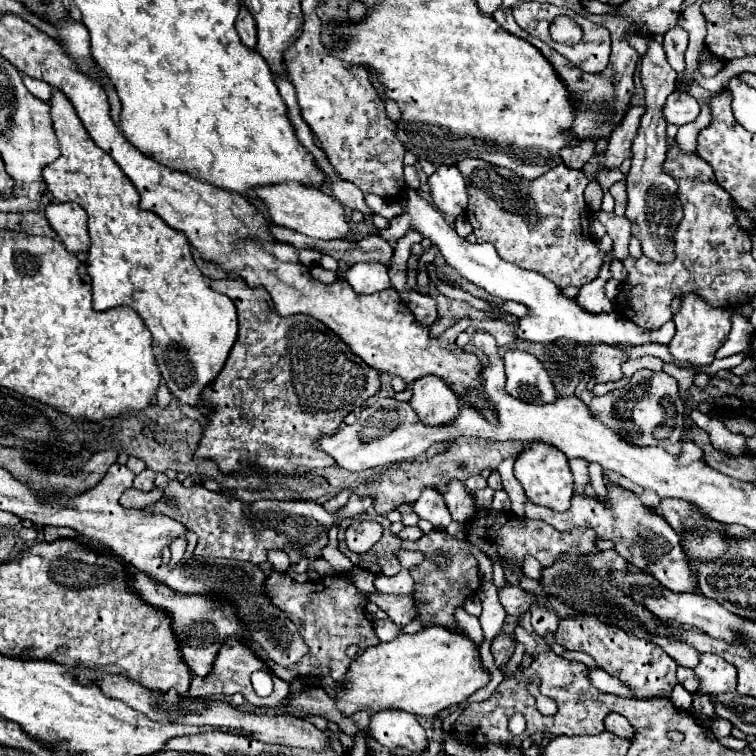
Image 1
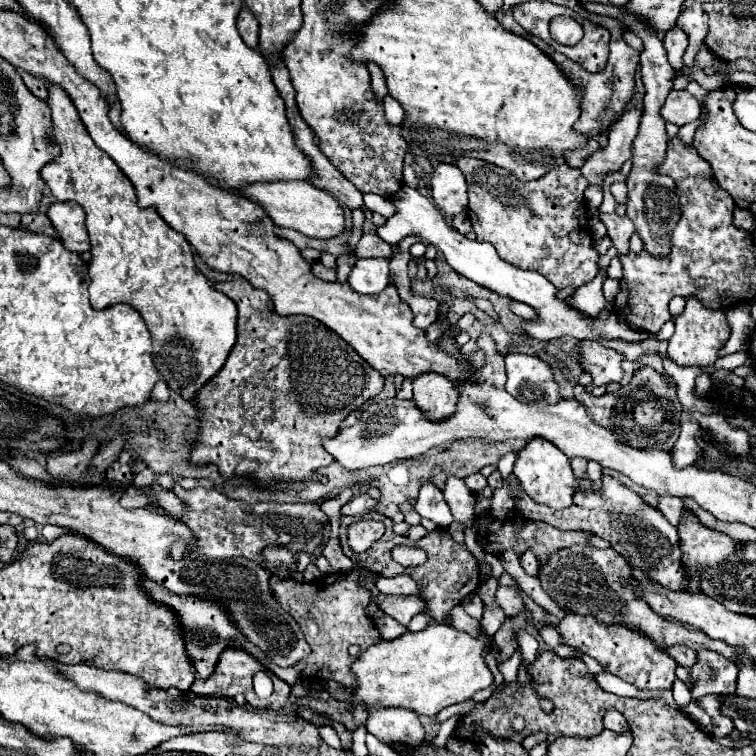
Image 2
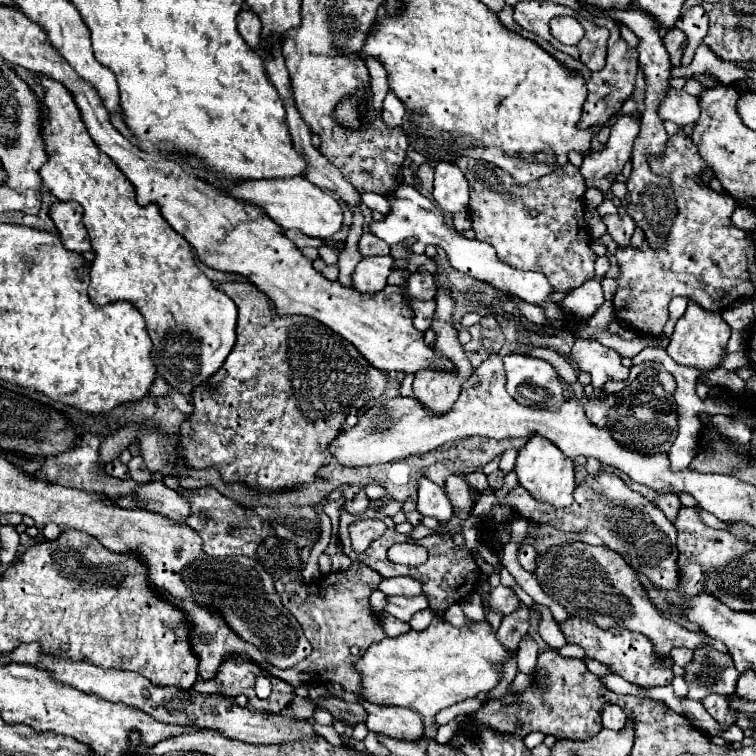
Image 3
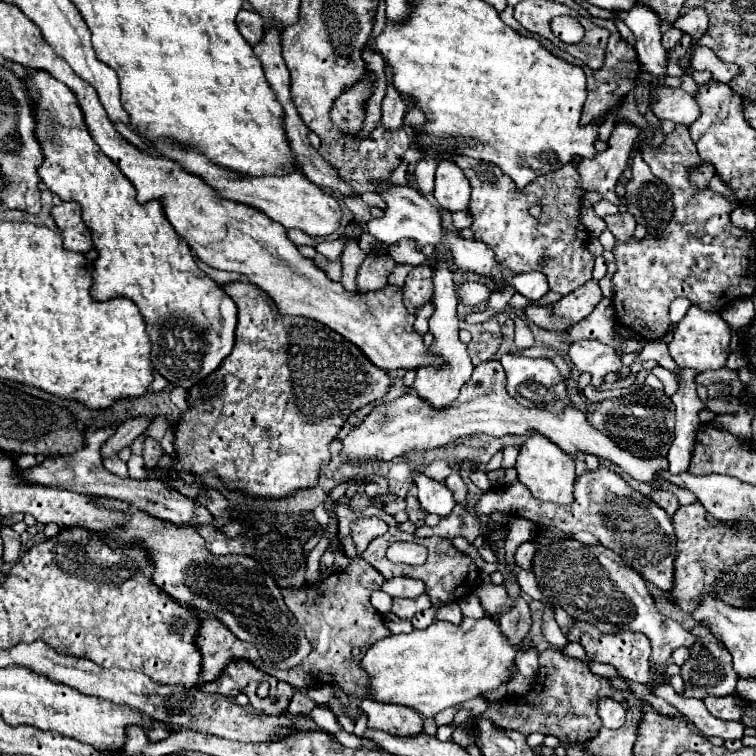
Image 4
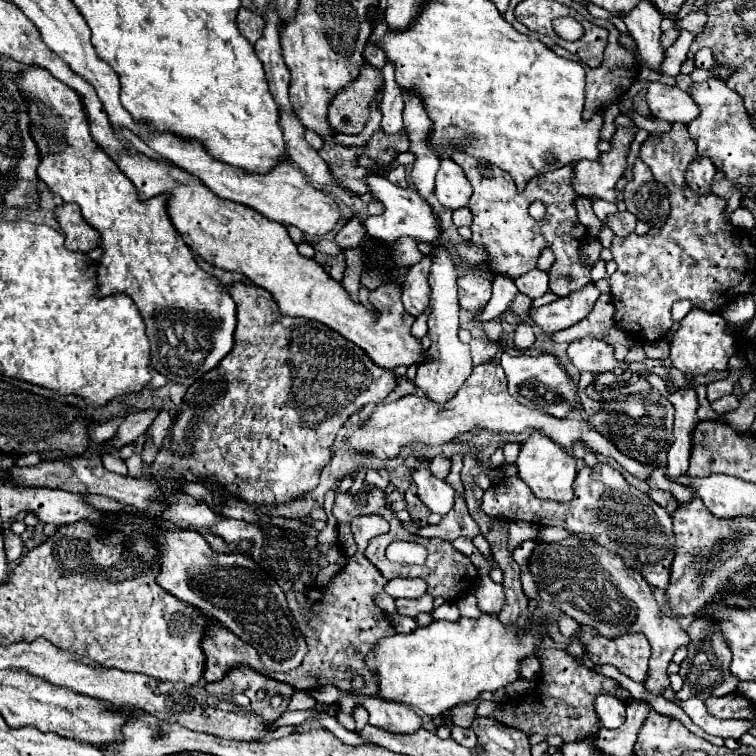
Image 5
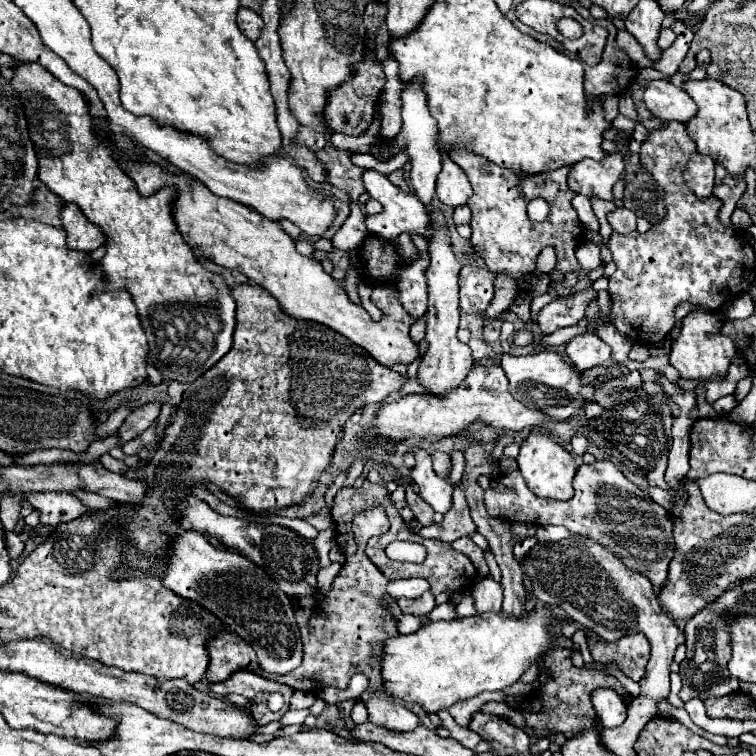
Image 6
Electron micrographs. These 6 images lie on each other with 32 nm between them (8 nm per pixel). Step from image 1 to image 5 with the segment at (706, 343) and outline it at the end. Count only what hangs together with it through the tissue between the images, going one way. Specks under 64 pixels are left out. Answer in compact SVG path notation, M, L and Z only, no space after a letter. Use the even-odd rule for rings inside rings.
M692 308L682 320L680 328L670 342L670 358L680 372L690 372L692 376L706 374L712 370L726 370L728 358L734 354L734 338L728 334L728 324L720 314L704 312Z

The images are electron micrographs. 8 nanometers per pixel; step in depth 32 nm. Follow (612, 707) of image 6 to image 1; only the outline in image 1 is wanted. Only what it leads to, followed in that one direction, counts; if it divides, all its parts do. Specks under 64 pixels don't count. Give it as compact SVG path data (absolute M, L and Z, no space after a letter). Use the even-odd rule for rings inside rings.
M608 714L606 716L606 730L624 738L624 740L634 740L634 734L636 734L632 724L620 714Z

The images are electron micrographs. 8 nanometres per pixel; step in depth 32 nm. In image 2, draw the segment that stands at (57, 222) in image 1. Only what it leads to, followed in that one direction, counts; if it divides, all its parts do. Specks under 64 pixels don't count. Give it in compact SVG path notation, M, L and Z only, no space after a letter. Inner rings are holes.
M54 202L48 208L48 218L58 232L58 238L70 252L88 252L90 240L86 232L86 212L76 202Z

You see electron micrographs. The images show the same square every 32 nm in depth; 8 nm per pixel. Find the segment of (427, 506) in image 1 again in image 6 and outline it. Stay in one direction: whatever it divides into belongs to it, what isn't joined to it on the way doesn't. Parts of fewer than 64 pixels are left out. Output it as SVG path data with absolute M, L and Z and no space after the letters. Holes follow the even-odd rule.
M414 448L412 454L416 458L416 466L412 468L410 476L418 486L418 494L432 506L434 512L446 514L452 506L452 486L444 478L436 476L432 470L432 460L424 450Z

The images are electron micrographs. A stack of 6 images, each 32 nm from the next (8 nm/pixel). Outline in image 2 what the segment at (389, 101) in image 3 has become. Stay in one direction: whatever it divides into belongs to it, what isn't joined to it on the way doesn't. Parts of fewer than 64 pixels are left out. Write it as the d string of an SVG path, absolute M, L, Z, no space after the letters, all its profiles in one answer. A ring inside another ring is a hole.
M384 98L384 112L386 112L386 120L390 124L400 124L400 120L404 118L404 112L396 104L396 100L392 100L392 98Z

